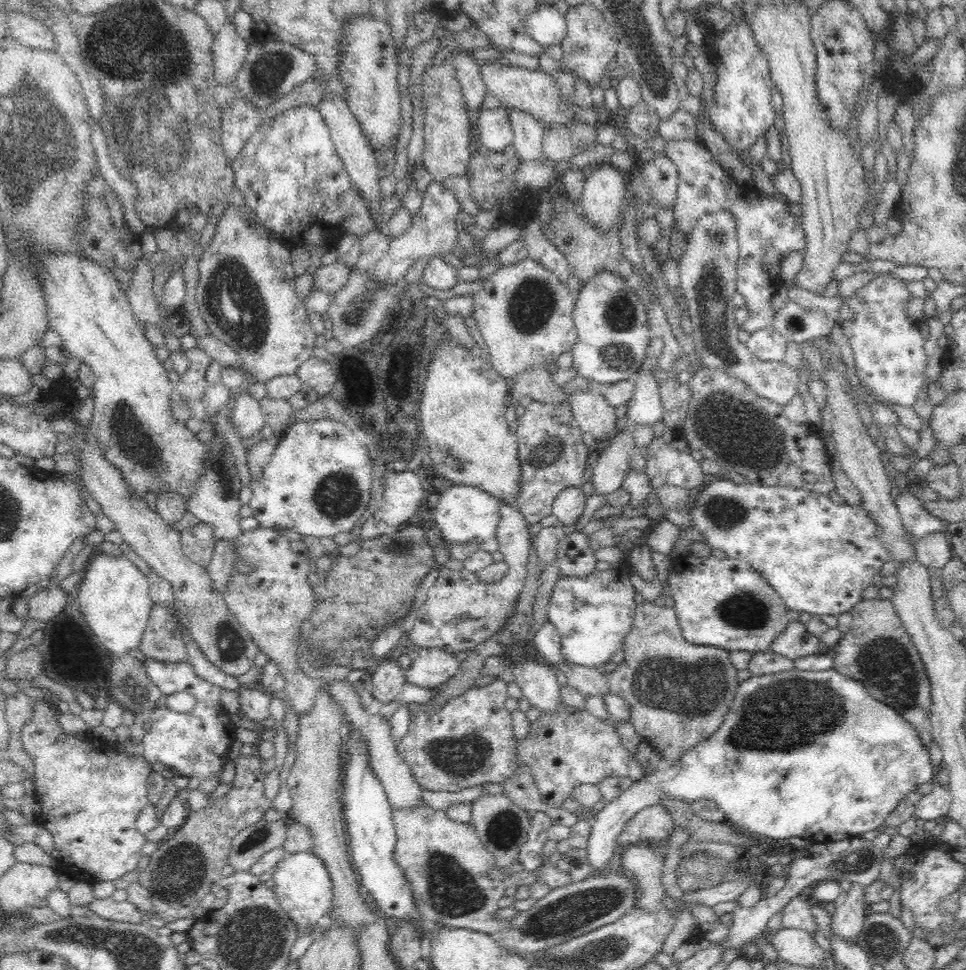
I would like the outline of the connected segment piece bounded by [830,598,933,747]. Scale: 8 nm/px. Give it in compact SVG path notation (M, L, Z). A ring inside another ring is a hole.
M891 599L861 600L852 607L850 613L853 616L850 630L843 633L830 650L833 670L851 680L858 680L872 698L890 705L896 713L900 713L916 729L924 746L928 747L930 740L933 740L930 679L920 653L911 641Z

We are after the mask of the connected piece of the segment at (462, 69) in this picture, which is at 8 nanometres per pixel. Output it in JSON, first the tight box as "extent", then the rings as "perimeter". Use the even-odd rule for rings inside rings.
{"extent":[449,51,486,110],"perimeter":[[[457,51],[449,54],[453,60],[454,69],[456,69],[456,79],[460,83],[460,90],[468,110],[480,110],[482,100],[486,96],[486,85],[480,75],[480,67],[474,56]]]}

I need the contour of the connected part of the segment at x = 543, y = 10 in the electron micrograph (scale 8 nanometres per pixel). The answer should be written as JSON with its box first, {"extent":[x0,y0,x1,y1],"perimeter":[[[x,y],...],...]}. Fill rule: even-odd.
{"extent":[520,7,566,51],"perimeter":[[[537,7],[524,20],[520,20],[522,31],[526,31],[543,51],[553,45],[561,45],[566,36],[565,16],[553,7]]]}

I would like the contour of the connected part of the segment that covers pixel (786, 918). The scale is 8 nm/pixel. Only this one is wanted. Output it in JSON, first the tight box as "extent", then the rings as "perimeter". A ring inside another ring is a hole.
{"extent":[778,898,824,939],"perimeter":[[[794,898],[784,911],[782,912],[782,922],[778,931],[788,930],[788,928],[794,928],[796,930],[804,930],[813,939],[816,938],[814,935],[824,934],[820,931],[820,926],[816,923],[816,917],[812,913],[812,907],[810,907],[810,902],[800,900],[800,898]]]}

